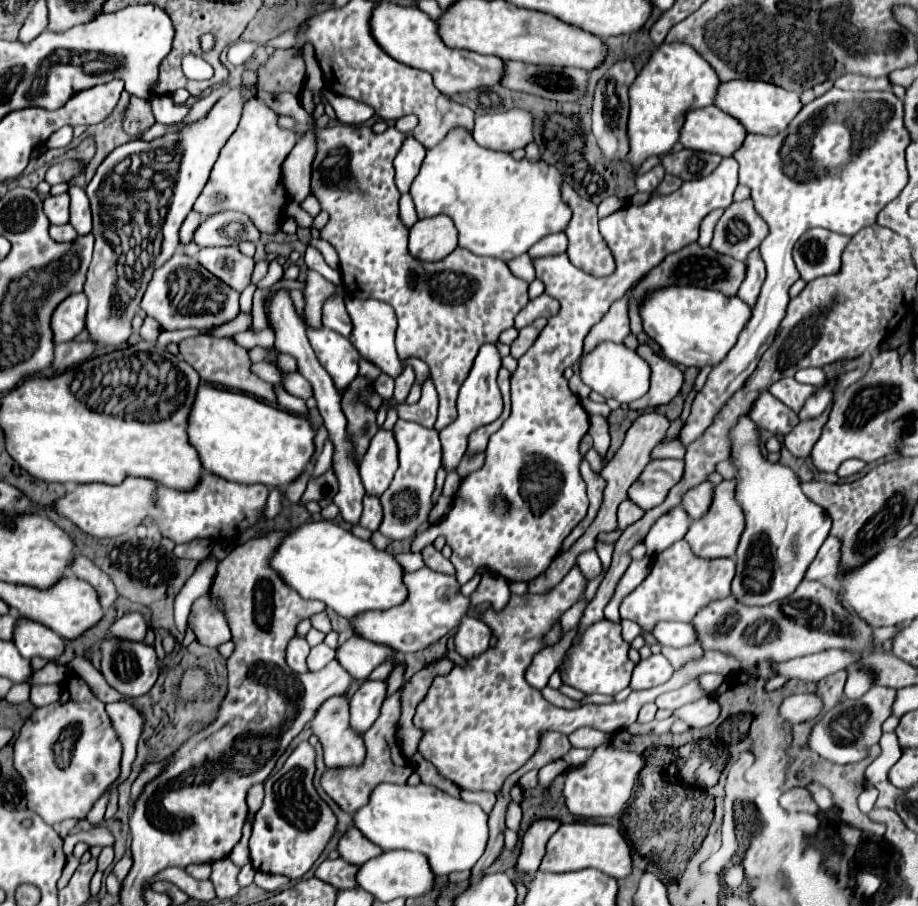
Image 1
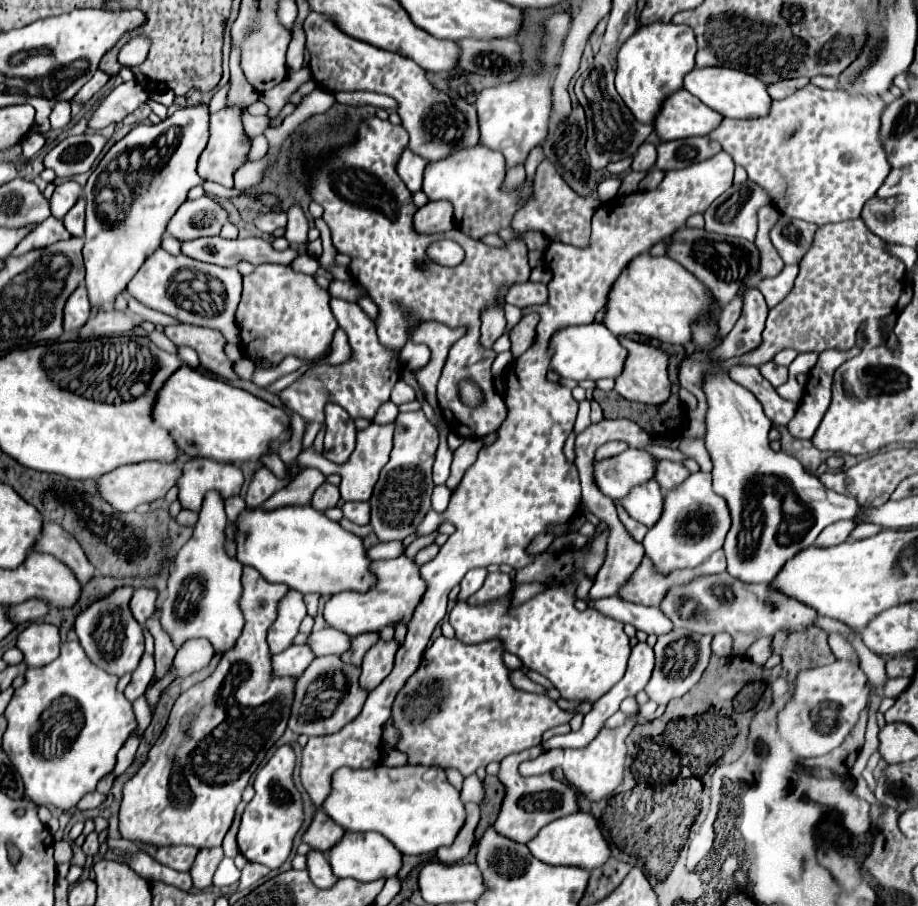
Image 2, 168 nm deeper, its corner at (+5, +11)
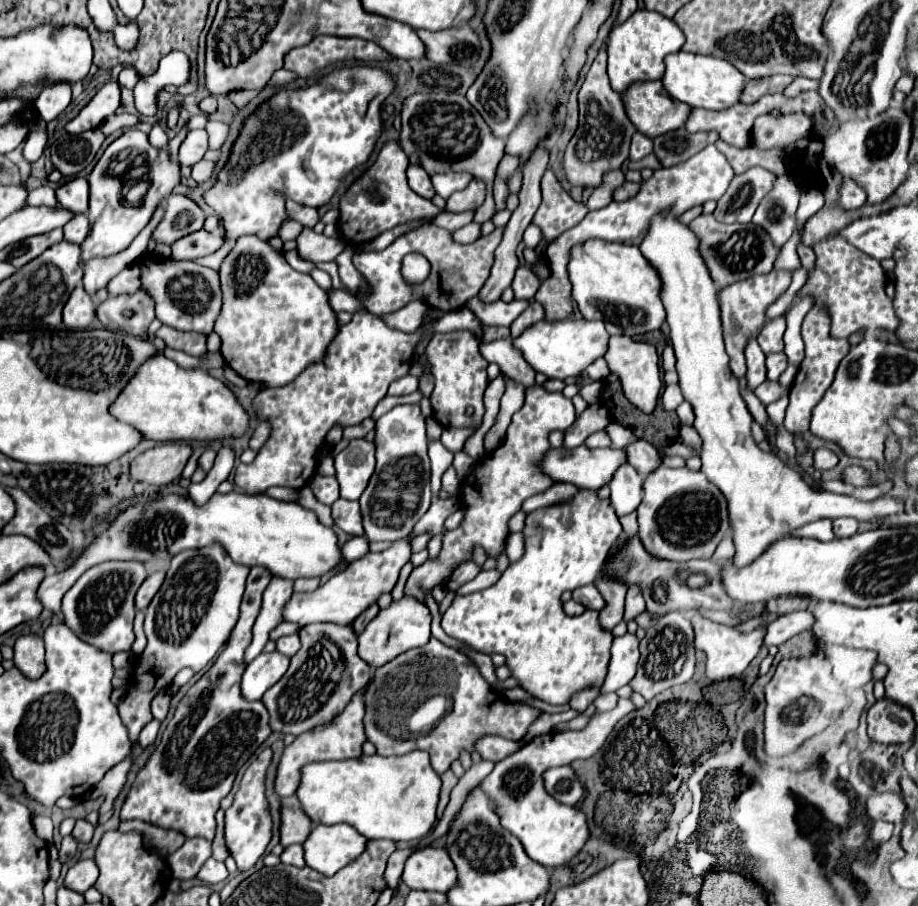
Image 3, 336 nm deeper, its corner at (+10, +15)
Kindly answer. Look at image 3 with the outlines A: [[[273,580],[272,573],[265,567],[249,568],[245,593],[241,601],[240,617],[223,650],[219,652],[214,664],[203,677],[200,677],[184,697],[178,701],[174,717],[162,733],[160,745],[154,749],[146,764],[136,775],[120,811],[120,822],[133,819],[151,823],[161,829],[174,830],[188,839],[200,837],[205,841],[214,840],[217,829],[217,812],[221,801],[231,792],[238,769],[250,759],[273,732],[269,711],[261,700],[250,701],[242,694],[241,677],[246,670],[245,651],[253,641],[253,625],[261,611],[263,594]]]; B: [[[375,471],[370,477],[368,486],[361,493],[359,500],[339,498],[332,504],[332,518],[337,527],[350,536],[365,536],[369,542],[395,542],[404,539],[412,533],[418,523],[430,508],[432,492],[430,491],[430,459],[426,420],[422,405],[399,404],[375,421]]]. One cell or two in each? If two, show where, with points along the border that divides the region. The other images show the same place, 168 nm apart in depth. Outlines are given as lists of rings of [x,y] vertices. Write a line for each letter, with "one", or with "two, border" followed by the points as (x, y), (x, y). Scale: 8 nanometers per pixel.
A: one
B: two, border (359, 500), (361, 518), (363, 535)

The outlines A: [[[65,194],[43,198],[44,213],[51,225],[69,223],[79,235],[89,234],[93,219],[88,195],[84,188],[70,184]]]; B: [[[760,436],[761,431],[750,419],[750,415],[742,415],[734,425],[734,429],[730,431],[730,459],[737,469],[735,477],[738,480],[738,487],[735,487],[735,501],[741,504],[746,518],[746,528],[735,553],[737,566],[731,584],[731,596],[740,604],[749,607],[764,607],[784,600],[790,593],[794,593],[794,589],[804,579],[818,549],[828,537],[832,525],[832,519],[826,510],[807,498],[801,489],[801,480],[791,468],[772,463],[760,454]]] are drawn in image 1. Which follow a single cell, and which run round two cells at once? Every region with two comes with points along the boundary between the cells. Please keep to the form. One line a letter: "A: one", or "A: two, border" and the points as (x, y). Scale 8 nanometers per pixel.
A: two, border (67, 192), (69, 198), (69, 222)
B: one

